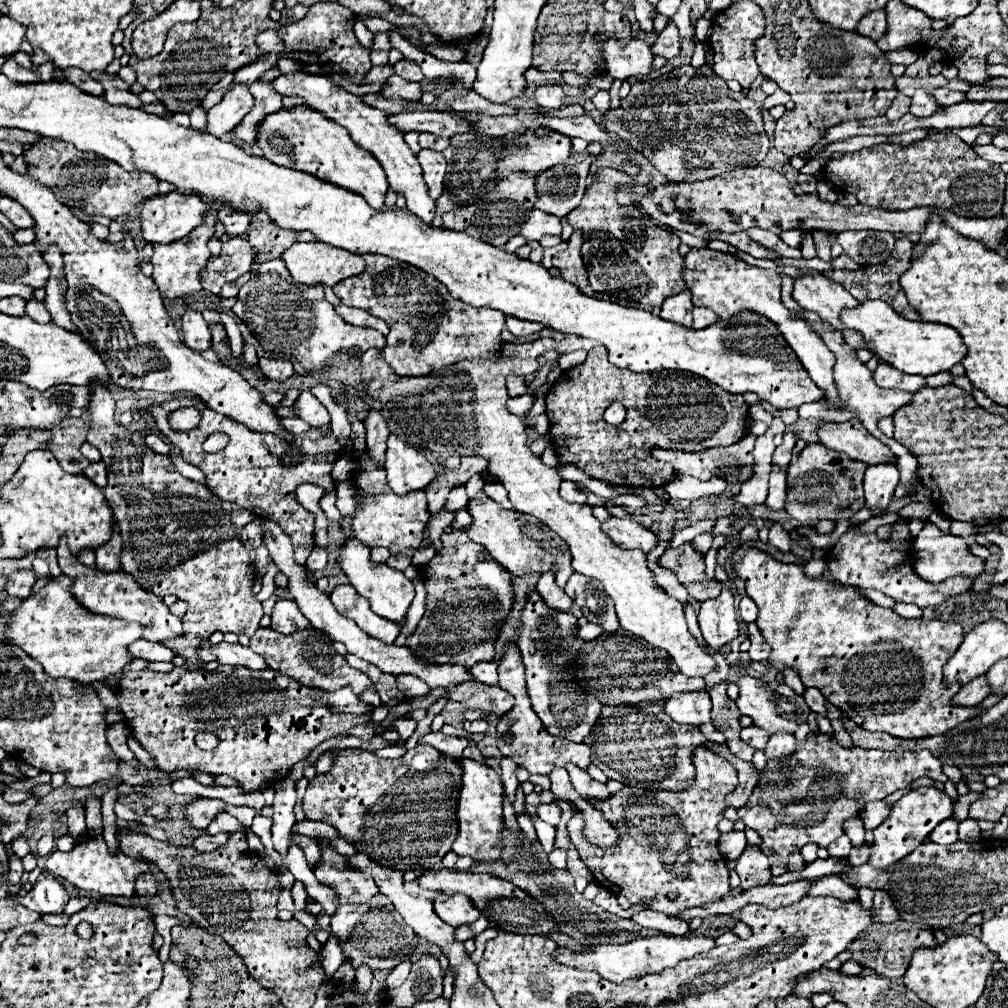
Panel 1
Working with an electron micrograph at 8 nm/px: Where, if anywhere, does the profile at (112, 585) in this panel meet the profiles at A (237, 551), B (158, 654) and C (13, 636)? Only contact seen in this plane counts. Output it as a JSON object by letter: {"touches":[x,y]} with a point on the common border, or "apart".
{"A":{"touches":[140,585]},"B":{"touches":[151,640]},"C":{"touches":[98,613]}}

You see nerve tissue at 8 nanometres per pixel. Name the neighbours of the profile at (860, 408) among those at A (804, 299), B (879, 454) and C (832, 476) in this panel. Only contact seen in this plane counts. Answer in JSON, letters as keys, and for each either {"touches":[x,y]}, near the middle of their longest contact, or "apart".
{"A":{"touches":[821,318]},"B":{"touches":[866,429]},"C":"apart"}

